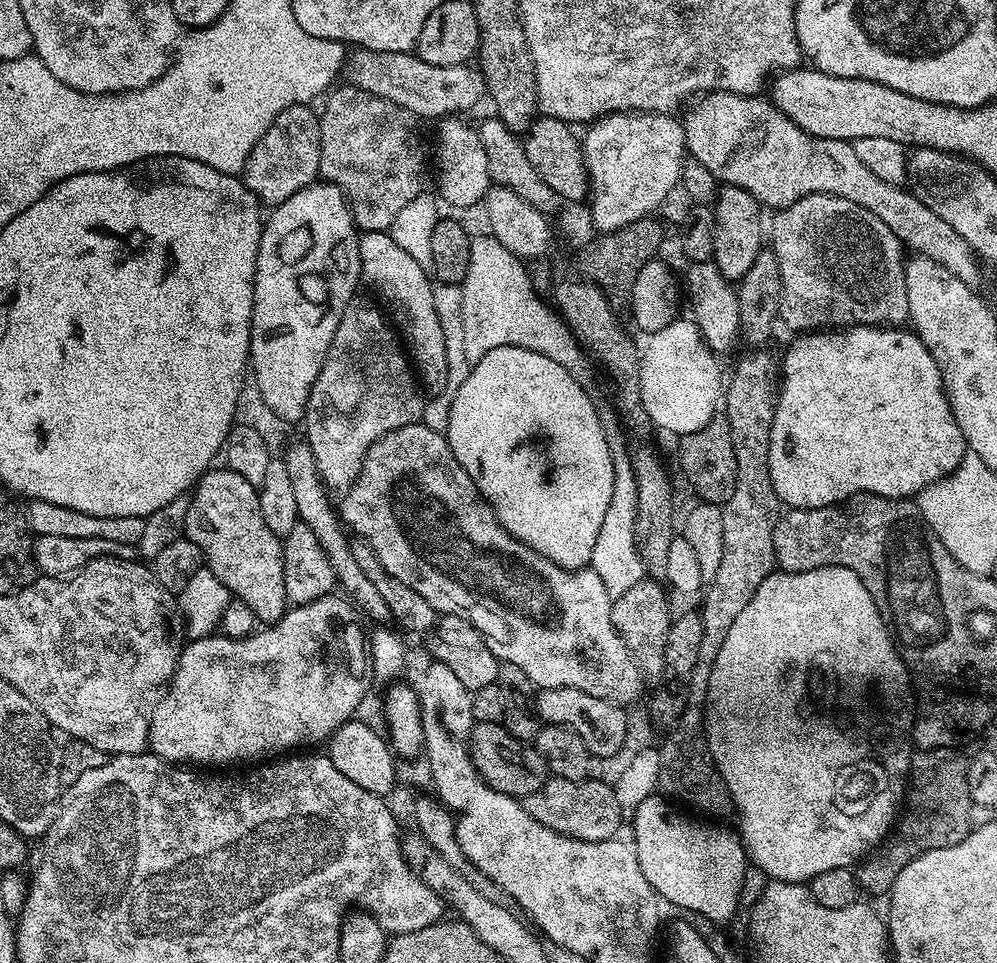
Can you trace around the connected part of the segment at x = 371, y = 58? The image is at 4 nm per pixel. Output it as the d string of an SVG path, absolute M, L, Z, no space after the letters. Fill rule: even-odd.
M356 48L349 51L346 56L346 63L342 69L347 83L353 84L356 88L366 90L378 98L386 98L386 102L394 102L394 106L402 106L417 118L432 120L447 117L449 114L464 114L468 112L481 99L486 96L486 85L484 73L468 64L458 66L430 66L430 62L422 62L412 52L375 52L365 48Z

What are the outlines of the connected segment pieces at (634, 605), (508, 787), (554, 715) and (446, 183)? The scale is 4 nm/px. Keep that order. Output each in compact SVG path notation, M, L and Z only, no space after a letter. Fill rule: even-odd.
M645 578L634 582L626 594L615 597L610 610L610 618L622 642L626 644L626 650L630 650L641 673L648 678L659 678L662 674L666 634L674 619L673 613L668 613L667 595L669 593L659 579Z
M503 723L476 724L470 737L470 751L481 778L507 796L523 798L539 790L550 779L542 754L538 754L531 743L514 738L514 734L504 729Z
M541 688L535 693L536 715L544 724L566 726L586 742L589 753L593 757L615 757L623 745L626 731L626 711L621 705L612 704L609 700L594 698L594 694L586 694L586 690L573 688Z
M456 116L443 119L436 136L436 189L439 199L458 208L476 207L491 188L486 152L482 148L479 131L472 125L460 121Z

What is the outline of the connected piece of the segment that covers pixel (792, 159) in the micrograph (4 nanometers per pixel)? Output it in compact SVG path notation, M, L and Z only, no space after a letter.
M709 92L701 95L695 101L696 105L682 116L684 125L684 146L689 157L697 159L702 165L710 170L710 174L716 177L721 185L733 184L750 194L765 209L779 210L798 202L804 196L810 194L830 194L831 196L841 196L850 202L858 202L870 214L882 218L890 230L899 238L900 243L907 246L913 253L934 258L950 274L962 278L966 286L979 289L981 261L973 252L971 246L950 226L950 222L942 222L930 206L926 206L907 187L899 183L883 180L874 174L874 170L869 170L854 154L851 143L847 140L835 140L834 138L818 138L806 130L802 130L782 110L778 110L771 99L759 100L759 95L739 96L733 92Z

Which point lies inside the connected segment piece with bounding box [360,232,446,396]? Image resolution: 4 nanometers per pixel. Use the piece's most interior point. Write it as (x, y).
(405, 285)

